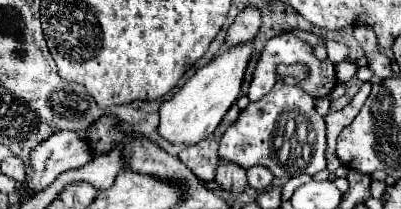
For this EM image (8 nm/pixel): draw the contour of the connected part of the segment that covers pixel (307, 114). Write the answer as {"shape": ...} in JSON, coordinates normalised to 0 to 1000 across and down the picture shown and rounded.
{"shape":[[[696,392],[651,478],[626,488],[611,526],[601,526],[591,584],[566,612],[546,679],[546,746],[591,775],[611,813],[636,785],[656,785],[686,833],[686,852],[726,852],[736,833],[781,842],[786,823],[810,804],[810,584],[791,545],[781,469],[766,440],[756,440],[746,411],[711,411]]]}

